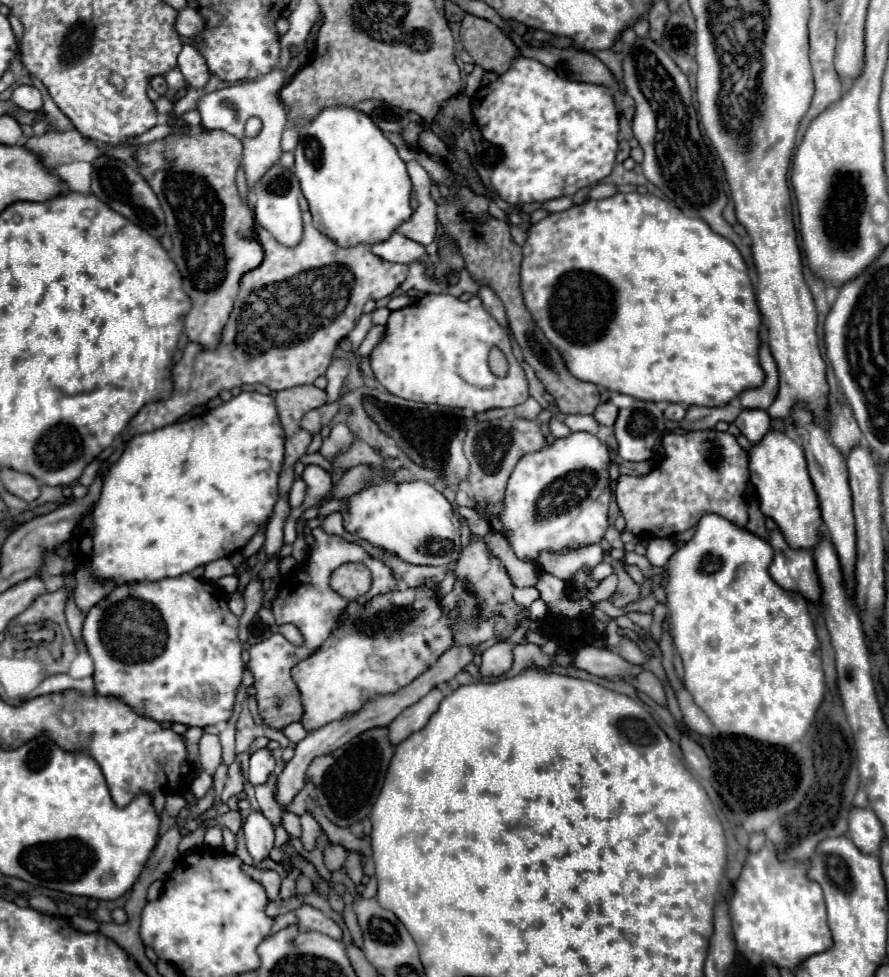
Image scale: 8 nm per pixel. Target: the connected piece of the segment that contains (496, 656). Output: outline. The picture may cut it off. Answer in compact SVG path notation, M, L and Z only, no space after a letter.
M524 620L524 622L528 622L528 626L526 624L518 626L508 640L498 642L498 644L490 646L488 650L484 650L482 666L480 666L482 678L498 678L498 676L504 676L512 668L512 646L516 644L516 640L524 640L526 630L540 628L540 622L532 622L532 620Z

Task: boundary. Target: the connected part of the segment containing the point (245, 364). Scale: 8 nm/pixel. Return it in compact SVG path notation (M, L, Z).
M304 212L304 236L302 242L294 248L282 246L280 242L276 242L276 238L270 232L266 232L260 226L256 226L256 234L264 248L264 262L256 270L250 270L242 276L240 294L234 302L230 320L222 332L220 346L216 350L204 350L202 346L188 342L180 362L172 368L174 386L170 398L146 404L130 420L126 432L122 434L124 440L178 422L196 406L202 406L208 400L216 398L220 390L232 390L244 384L264 384L270 390L278 392L300 384L312 384L318 376L326 374L326 368L332 362L334 348L356 326L358 318L362 316L364 304L370 298L376 298L376 294L382 294L382 298L390 296L406 280L408 274L408 264L386 262L370 254L368 246L340 248L336 242L332 242L314 228L310 212Z

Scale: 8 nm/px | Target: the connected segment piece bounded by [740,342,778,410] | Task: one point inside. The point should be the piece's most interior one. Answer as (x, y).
(762, 397)

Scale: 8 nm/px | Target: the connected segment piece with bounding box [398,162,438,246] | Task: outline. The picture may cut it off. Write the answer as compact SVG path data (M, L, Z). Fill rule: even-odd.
M418 162L408 164L410 178L418 182L418 210L408 222L404 222L398 232L422 246L428 246L436 236L436 202L432 200L432 180Z

